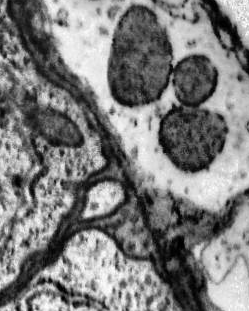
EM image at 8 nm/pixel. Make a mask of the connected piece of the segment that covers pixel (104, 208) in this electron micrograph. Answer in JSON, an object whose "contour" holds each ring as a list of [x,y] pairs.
{"contour":[[[100,180],[86,190],[86,198],[82,210],[78,214],[78,222],[90,222],[94,218],[102,218],[112,214],[126,200],[124,184],[116,180]]]}

